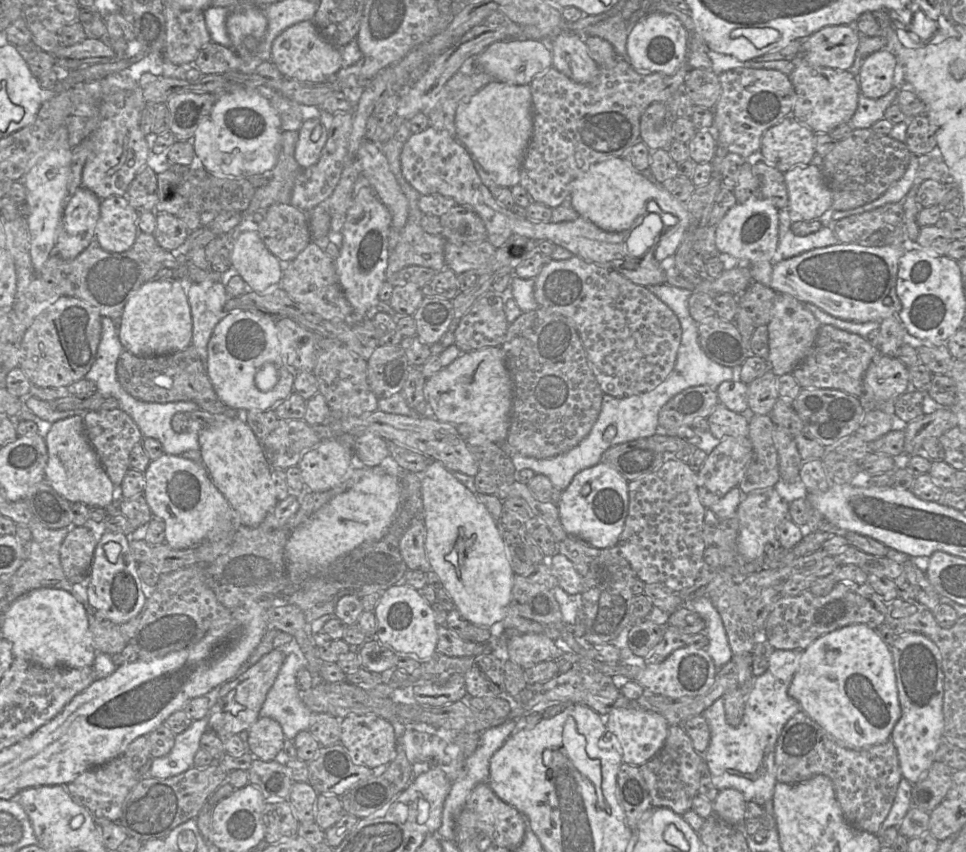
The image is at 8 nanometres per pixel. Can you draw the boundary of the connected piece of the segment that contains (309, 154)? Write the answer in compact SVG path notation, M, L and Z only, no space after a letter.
M309 119L303 122L299 130L295 159L301 168L307 168L316 164L327 142L327 129L324 126L320 139L318 141L311 140L312 131L317 126L322 126L319 119Z

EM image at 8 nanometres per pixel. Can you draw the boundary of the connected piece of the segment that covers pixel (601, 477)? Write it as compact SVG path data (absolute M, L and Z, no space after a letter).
M600 462L574 476L570 485L562 491L558 511L560 522L569 536L580 538L598 549L616 546L628 514L628 481L613 467Z

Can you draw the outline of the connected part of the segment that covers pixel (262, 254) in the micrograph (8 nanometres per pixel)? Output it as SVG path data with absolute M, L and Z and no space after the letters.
M245 231L238 236L231 262L249 291L262 293L278 284L282 277L281 261L268 250L256 231Z

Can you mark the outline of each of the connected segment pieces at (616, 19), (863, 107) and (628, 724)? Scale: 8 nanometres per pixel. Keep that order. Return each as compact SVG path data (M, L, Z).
M622 12L610 16L586 27L586 34L597 36L610 42L618 58L628 60L628 28L622 18Z
M902 86L893 87L886 95L876 99L860 92L857 109L847 124L852 129L871 128L875 122L884 118L885 110L895 102L901 89Z
M634 707L611 711L606 726L618 739L623 762L637 767L662 748L668 727L660 713Z

